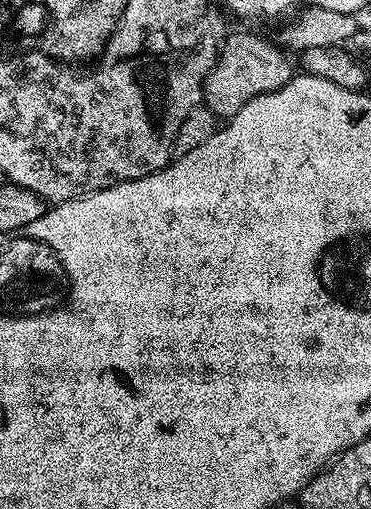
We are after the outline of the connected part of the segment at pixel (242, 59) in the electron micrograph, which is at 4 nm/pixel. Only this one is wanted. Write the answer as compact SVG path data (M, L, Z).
M227 33L222 51L218 53L218 63L211 68L202 89L203 103L215 118L236 116L236 112L240 112L248 100L276 92L276 88L284 88L284 84L288 84L292 69L286 59L287 51L281 45L273 44L258 34Z

